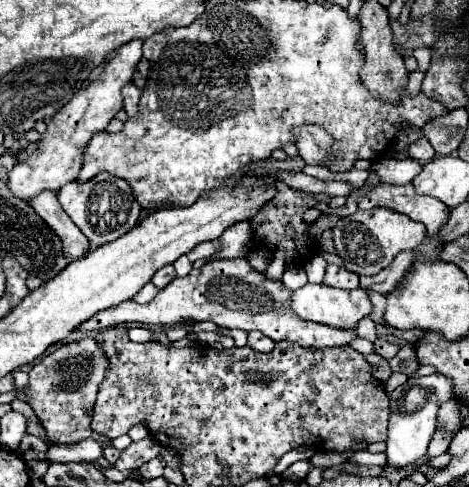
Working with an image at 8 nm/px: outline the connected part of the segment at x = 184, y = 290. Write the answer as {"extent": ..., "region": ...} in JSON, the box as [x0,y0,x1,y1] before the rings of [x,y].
{"extent":[77,257,359,349],"region":[[[245,257],[237,259],[217,259],[209,261],[203,269],[193,269],[183,279],[173,279],[163,287],[155,299],[147,305],[127,299],[115,307],[95,313],[91,319],[81,323],[77,331],[93,333],[117,327],[121,323],[143,323],[143,325],[177,325],[177,323],[199,323],[213,321],[221,327],[261,331],[273,341],[291,341],[301,347],[327,349],[327,347],[347,347],[359,335],[355,329],[339,329],[321,323],[301,321],[291,311],[291,291],[279,281],[267,281],[259,271],[255,271]]]}

